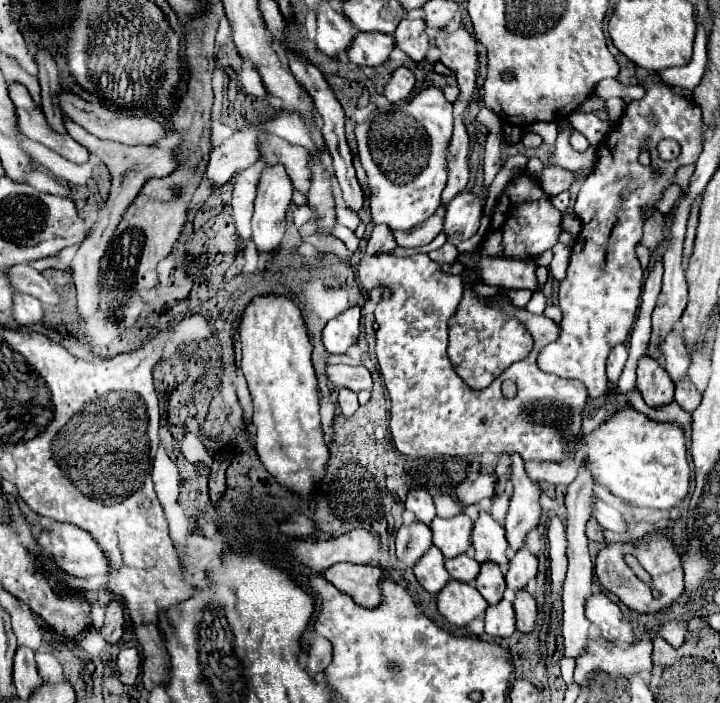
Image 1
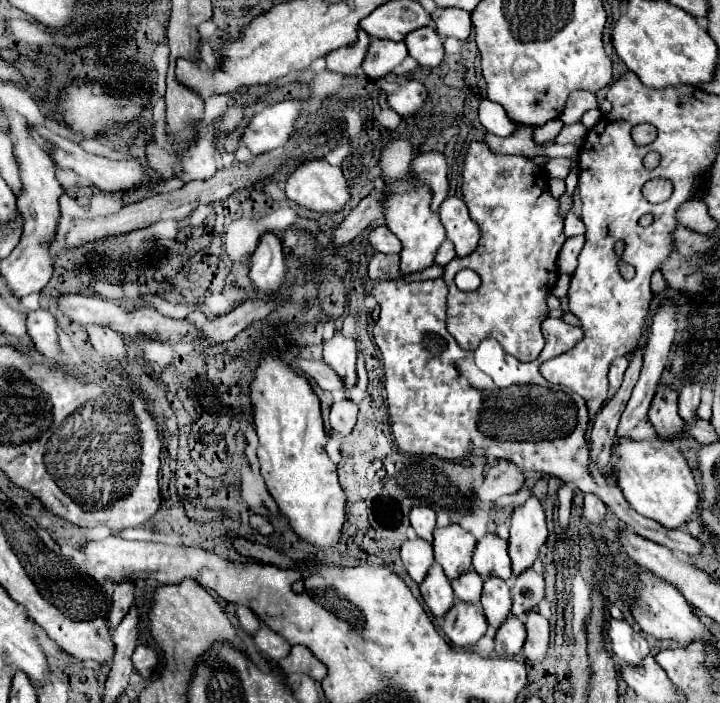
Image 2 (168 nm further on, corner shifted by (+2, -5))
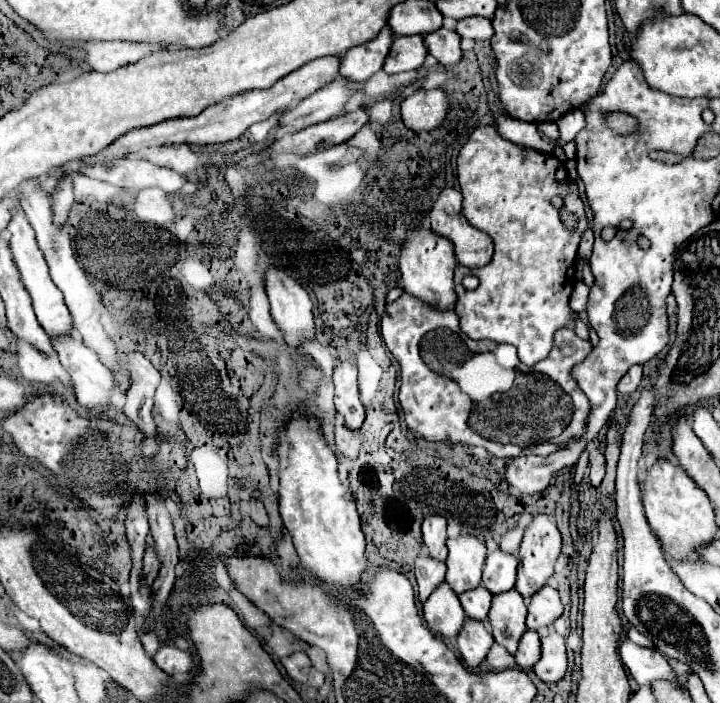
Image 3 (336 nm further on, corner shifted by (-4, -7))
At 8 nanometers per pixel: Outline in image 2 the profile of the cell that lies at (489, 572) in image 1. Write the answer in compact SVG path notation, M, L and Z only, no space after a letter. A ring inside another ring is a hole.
M486 578L482 590L482 606L488 624L498 630L502 622L512 614L512 594L502 578Z

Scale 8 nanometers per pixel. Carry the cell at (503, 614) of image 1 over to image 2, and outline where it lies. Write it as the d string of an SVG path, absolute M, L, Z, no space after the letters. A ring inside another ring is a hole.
M510 616L496 632L496 654L506 658L518 656L522 652L524 640L526 640L526 628L522 620L518 620L516 616Z

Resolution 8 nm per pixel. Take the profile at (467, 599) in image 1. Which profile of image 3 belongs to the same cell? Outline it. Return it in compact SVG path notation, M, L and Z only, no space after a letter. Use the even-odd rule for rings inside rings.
M466 618L462 630L458 632L456 642L458 642L458 650L460 650L466 666L478 668L484 662L490 646L494 644L494 638L492 638L492 632L488 630L486 622Z

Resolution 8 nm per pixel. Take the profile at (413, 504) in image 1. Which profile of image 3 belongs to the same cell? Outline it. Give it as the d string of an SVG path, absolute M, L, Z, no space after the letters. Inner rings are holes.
M438 514L428 516L422 522L422 536L430 556L436 560L446 560L446 520Z

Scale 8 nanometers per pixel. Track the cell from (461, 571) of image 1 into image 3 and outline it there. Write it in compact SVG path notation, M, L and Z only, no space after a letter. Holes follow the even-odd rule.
M478 586L474 590L462 592L458 598L460 598L462 608L464 608L468 618L486 622L486 616L488 616L488 610L490 610L490 602L492 602L492 594L484 586Z

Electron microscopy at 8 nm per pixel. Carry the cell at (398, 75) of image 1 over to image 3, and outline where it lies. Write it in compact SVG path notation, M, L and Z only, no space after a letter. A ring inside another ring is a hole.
M418 90L402 100L402 122L414 132L434 130L448 110L444 90Z

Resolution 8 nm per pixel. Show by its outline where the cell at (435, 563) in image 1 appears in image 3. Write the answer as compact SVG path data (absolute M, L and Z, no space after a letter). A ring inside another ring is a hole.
M442 582L430 594L430 598L424 602L422 612L428 628L442 638L456 638L466 618L458 594L454 594L454 590L446 582Z

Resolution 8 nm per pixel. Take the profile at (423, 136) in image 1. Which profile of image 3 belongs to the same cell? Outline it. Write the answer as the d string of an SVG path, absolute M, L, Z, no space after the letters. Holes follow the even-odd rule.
M426 226L412 228L404 238L398 268L402 272L402 288L408 294L412 294L412 296L416 296L416 298L440 308L440 310L454 308L456 296L454 296L452 278L454 278L456 258L454 258L454 246L448 238L434 234Z

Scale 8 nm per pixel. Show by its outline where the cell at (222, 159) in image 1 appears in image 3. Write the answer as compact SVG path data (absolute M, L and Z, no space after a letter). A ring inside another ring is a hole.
M338 78L326 84L326 88L320 88L318 92L304 98L300 104L280 116L280 126L292 126L294 130L302 130L306 126L326 122L348 102L350 90L346 88L346 82L348 80Z

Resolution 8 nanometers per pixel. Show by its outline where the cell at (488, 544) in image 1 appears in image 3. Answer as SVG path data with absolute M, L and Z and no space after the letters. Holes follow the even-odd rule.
M502 550L488 554L482 572L482 586L488 588L492 594L514 588L516 568L518 568L518 560L512 554L506 554Z

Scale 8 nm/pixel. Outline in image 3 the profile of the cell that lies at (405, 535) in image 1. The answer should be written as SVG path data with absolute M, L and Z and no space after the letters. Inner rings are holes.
M426 552L420 554L414 562L414 570L416 570L416 582L418 582L418 600L424 602L432 590L444 582L444 574L446 574L446 564L438 562L436 558L428 556Z

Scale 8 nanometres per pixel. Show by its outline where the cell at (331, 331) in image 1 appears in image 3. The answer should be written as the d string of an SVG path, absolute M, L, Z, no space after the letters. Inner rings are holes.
M340 360L334 368L334 406L344 414L346 424L358 430L364 422L364 406L360 402L358 382L356 382L356 364L350 360Z

